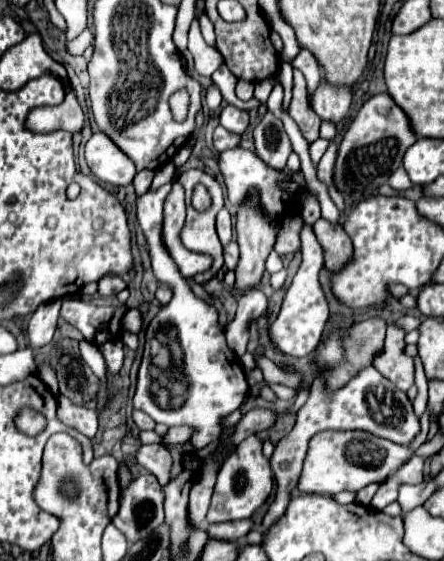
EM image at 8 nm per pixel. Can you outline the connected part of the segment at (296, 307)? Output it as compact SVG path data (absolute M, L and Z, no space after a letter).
M303 223L301 227L301 253L303 253L303 263L291 283L291 287L287 289L287 295L281 303L281 309L275 317L275 321L271 323L271 341L275 341L277 349L291 355L291 357L305 357L309 353L315 351L315 345L319 345L321 341L321 333L325 329L325 323L327 323L327 317L329 317L329 307L327 307L327 299L325 299L325 293L317 281L319 277L319 271L323 269L325 265L325 259L323 259L323 247L321 243L317 241L315 233L313 233L313 227Z

